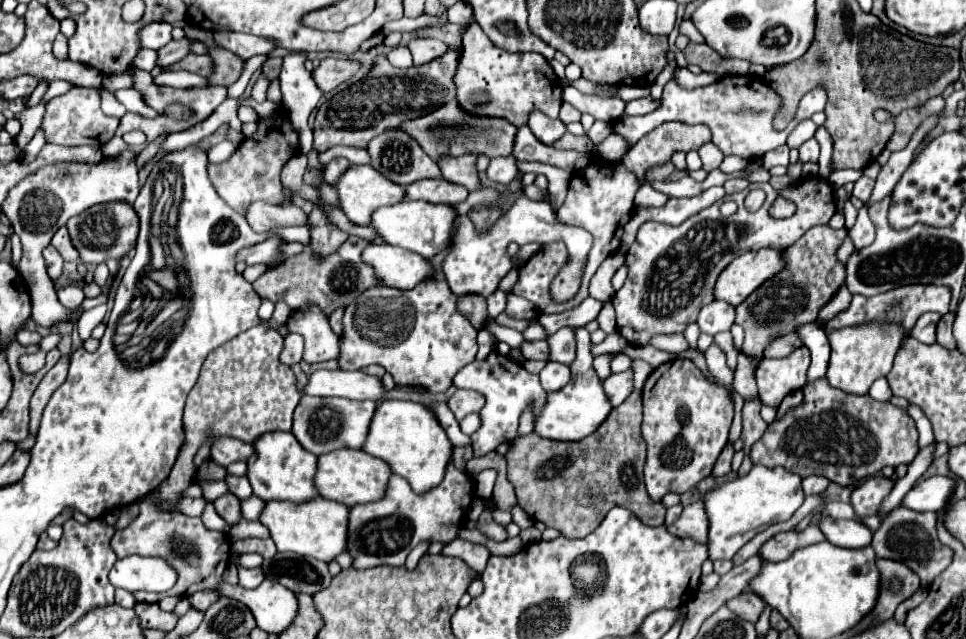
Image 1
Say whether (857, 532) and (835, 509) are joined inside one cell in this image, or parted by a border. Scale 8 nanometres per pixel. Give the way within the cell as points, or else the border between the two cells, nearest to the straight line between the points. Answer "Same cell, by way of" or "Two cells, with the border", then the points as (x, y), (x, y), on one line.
Two cells, with the border (826, 515), (829, 518), (839, 520), (852, 520), (856, 518)

